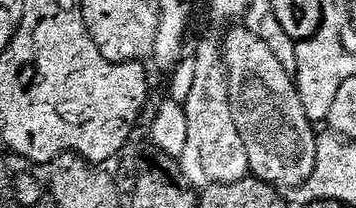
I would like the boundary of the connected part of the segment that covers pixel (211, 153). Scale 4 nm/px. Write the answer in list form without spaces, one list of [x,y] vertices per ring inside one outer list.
[[[214,40],[204,41],[194,52],[192,67],[192,90],[188,90],[184,105],[188,118],[188,143],[180,158],[184,178],[188,178],[198,190],[209,190],[217,184],[229,186],[247,179],[250,171],[248,150],[244,150],[244,138],[240,138],[236,118],[232,118],[230,83],[226,77],[226,62],[222,59],[222,44]]]

